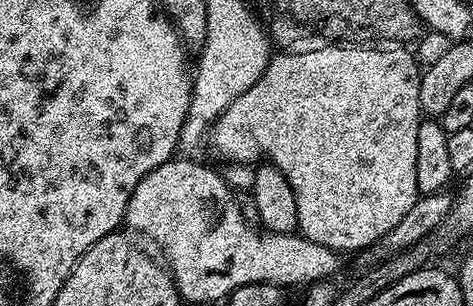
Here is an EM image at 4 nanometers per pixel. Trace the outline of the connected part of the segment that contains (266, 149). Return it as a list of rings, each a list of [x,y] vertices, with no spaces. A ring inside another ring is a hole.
[[[325,45],[317,51],[290,51],[273,54],[268,61],[268,67],[242,93],[242,97],[234,97],[230,105],[218,117],[210,132],[210,144],[221,155],[221,160],[229,163],[255,164],[257,161],[267,161],[276,164],[276,168],[290,181],[290,189],[294,189],[294,205],[298,209],[296,226],[299,234],[310,241],[318,241],[318,245],[326,245],[331,251],[347,253],[360,251],[378,243],[402,217],[406,217],[410,205],[414,205],[420,190],[418,189],[418,125],[422,118],[418,89],[422,74],[421,64],[415,54],[404,45]]]

